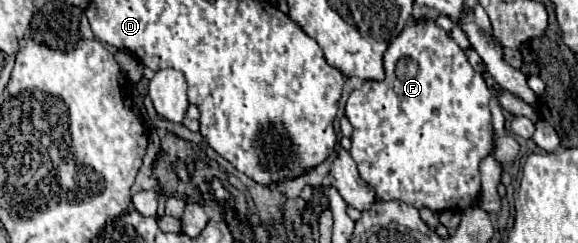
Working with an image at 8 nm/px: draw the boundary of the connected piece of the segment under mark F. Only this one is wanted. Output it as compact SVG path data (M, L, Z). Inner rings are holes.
M412 18L406 24L406 28L390 42L390 48L386 50L384 70L386 70L384 82L364 82L362 88L354 90L346 102L346 118L350 120L350 124L354 128L350 154L352 154L354 162L358 164L360 176L376 188L378 198L384 202L400 200L400 202L410 204L414 208L430 208L434 212L444 212L444 210L462 212L468 206L474 206L478 202L478 194L480 194L480 170L478 170L478 166L494 148L494 144L492 144L492 118L490 118L490 92L488 92L484 78L474 72L474 68L470 66L470 62L466 58L466 52L452 40L450 32L438 28L438 24L432 18L420 18L420 20Z

